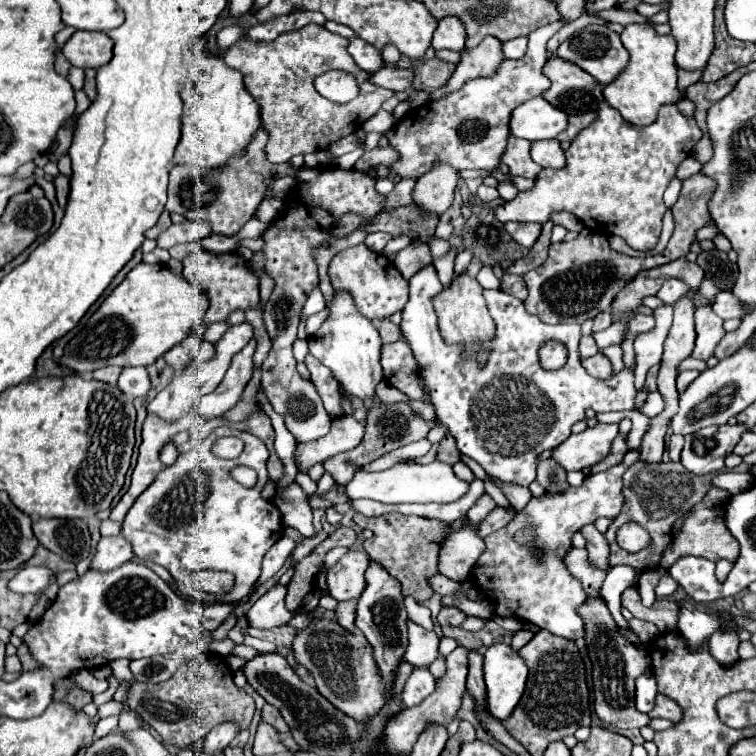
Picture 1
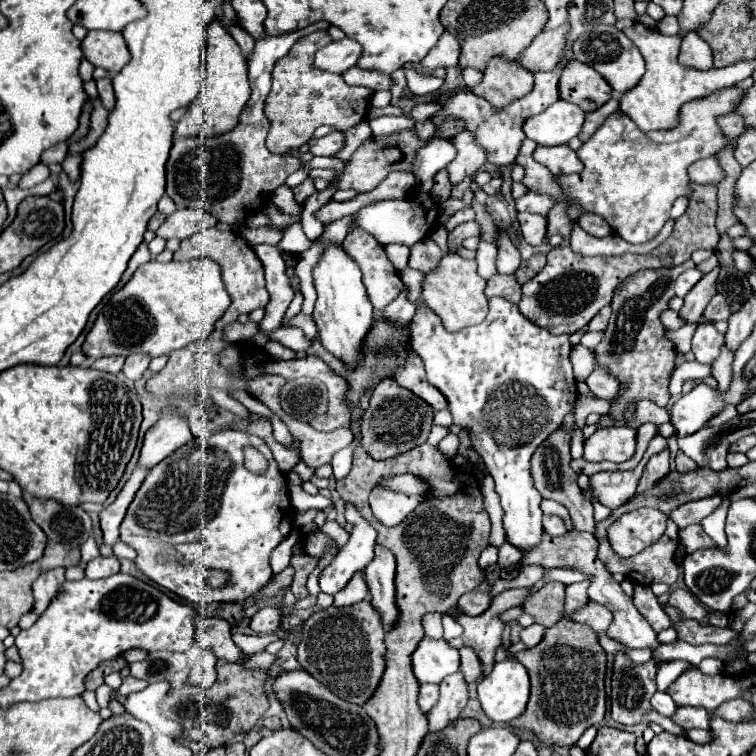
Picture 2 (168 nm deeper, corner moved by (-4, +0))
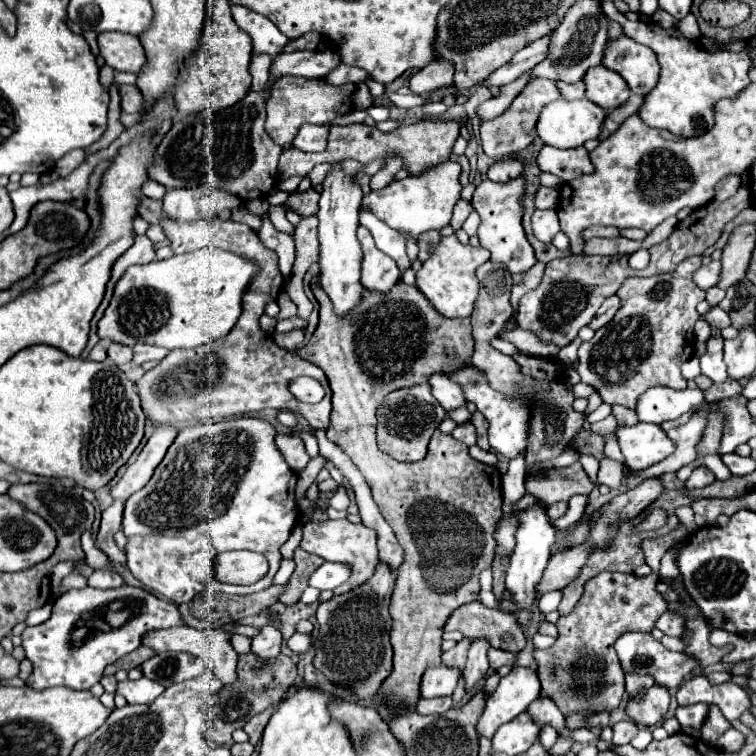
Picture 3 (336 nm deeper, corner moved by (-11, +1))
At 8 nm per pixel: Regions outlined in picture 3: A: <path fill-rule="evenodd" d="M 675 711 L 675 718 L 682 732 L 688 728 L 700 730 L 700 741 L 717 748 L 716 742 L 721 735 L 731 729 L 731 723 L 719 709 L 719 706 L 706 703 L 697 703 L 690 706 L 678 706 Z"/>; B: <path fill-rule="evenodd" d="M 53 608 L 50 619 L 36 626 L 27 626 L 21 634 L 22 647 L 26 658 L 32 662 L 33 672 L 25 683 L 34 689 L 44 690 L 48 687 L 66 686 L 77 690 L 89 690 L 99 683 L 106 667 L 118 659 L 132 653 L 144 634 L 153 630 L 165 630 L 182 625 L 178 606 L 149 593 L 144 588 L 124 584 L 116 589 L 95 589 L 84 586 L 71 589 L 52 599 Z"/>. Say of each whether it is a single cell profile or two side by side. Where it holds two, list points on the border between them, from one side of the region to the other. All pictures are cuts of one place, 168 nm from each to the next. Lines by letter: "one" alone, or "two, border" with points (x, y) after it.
A: two, border (710, 704), (706, 717), (700, 730)
B: one

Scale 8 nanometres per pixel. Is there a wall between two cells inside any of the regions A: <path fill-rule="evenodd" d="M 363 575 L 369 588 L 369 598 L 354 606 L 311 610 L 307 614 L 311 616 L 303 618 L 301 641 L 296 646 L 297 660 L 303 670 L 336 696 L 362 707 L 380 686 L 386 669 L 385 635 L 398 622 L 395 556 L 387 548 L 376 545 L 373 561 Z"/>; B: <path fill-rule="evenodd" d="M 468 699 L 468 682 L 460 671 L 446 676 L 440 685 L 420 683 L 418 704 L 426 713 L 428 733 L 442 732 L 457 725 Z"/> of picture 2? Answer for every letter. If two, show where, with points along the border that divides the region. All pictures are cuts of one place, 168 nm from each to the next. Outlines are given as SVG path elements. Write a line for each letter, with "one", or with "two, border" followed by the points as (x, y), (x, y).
A: two, border (369, 598), (369, 602), (376, 610), (382, 628), (386, 632)
B: two, border (440, 685), (436, 701), (425, 712)

